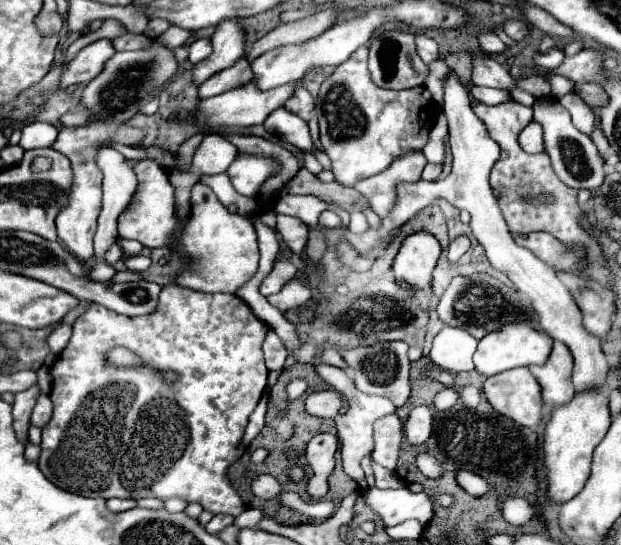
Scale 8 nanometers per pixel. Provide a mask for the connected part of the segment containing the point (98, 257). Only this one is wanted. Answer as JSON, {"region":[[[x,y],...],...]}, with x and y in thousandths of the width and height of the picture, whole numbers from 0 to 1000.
{"region":[[[179,270],[156,273],[153,299],[166,314],[166,383],[163,383],[159,417],[156,417],[156,428],[153,428],[153,488],[143,499],[142,508],[151,517],[172,517],[184,506],[187,495],[171,483],[169,461],[185,446],[185,439],[192,431],[188,428],[188,398],[195,394],[201,376],[211,369],[211,361],[221,347],[221,325],[217,325],[214,303],[195,281],[188,281]]]}

